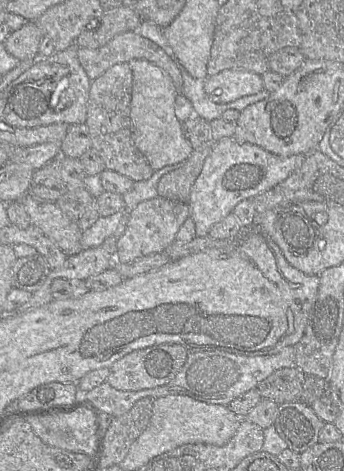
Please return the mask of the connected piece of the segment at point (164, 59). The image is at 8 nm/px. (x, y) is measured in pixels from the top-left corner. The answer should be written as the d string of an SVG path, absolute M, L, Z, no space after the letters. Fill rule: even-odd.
M136 31L116 35L106 45L98 49L79 47L78 59L91 81L100 77L113 65L132 59L145 59L163 69L182 92L182 75L175 62L164 50Z

